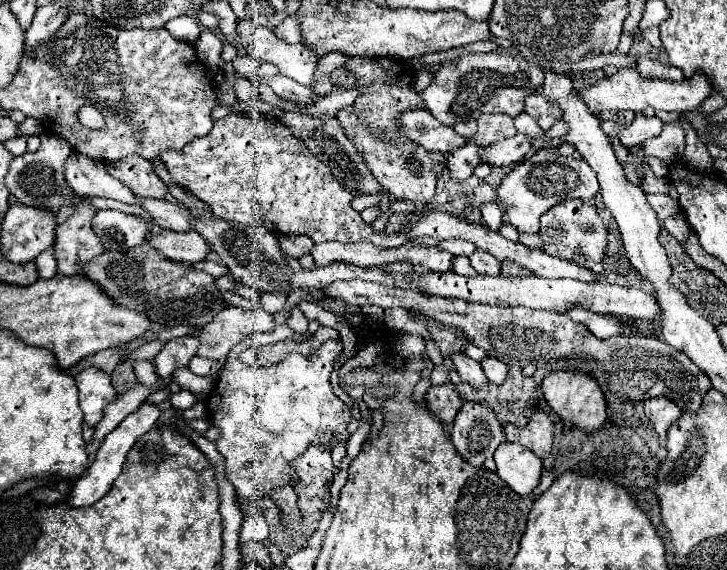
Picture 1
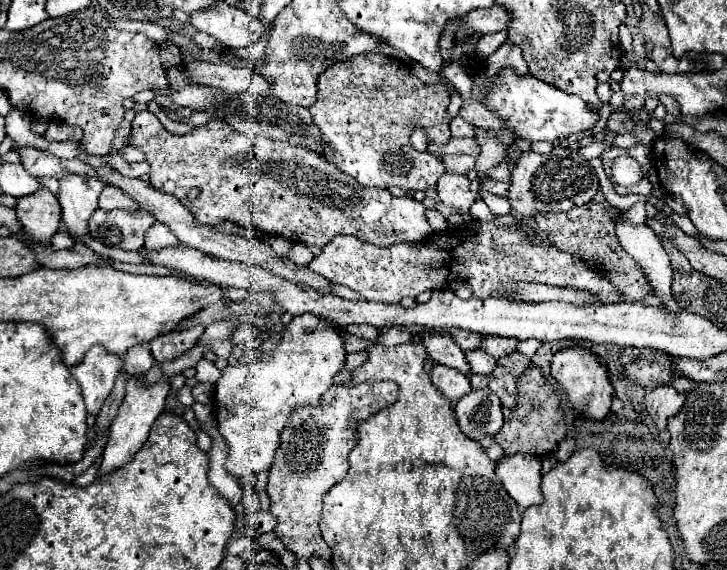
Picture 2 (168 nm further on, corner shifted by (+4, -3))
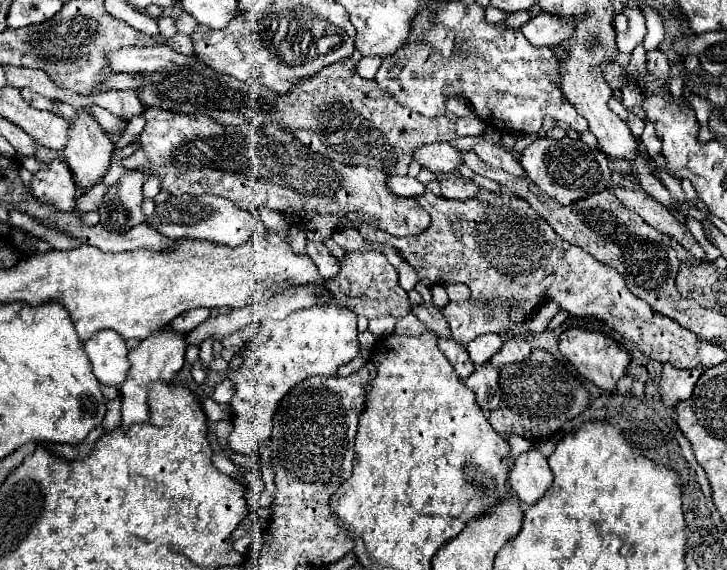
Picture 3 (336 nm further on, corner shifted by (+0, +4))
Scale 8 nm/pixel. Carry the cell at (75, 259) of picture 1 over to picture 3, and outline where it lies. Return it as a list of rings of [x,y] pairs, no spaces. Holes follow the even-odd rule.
[[[90,115],[72,119],[72,129],[68,131],[68,147],[64,149],[64,161],[72,171],[80,193],[102,181],[110,165],[110,151],[110,139],[102,133],[102,127]]]

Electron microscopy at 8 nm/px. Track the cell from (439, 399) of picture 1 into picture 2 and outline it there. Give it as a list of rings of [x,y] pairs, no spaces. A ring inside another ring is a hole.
[[[436,364],[432,368],[430,378],[432,378],[434,386],[438,386],[438,390],[442,390],[442,394],[448,396],[448,398],[452,398],[454,402],[458,398],[462,398],[462,394],[468,394],[472,390],[470,380],[468,380],[466,374],[454,370],[454,368],[442,366],[442,364]]]

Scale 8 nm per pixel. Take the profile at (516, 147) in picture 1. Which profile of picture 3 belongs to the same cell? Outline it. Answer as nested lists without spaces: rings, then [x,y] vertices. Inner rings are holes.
[[[430,143],[430,145],[418,147],[414,157],[422,167],[428,167],[438,175],[446,175],[450,171],[458,171],[458,167],[464,165],[460,155],[462,151],[452,147],[450,143]]]

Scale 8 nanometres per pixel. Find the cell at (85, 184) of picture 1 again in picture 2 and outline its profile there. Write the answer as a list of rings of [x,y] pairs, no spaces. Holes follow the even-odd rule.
[[[22,146],[22,148],[14,148],[14,150],[20,154],[22,166],[32,176],[54,176],[60,180],[64,174],[68,174],[60,166],[60,160],[46,150],[38,150],[38,148],[30,148],[30,146]]]

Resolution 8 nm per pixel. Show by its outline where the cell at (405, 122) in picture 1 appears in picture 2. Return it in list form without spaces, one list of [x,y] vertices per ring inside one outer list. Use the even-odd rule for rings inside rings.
[[[450,138],[448,146],[428,146],[432,154],[468,154],[478,156],[480,146],[474,138]]]

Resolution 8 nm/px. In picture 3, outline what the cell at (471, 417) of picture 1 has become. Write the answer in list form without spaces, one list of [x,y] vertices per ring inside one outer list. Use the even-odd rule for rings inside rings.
[[[490,365],[476,367],[476,371],[464,381],[468,389],[476,395],[476,405],[482,407],[486,413],[500,407],[500,385],[498,385],[498,371]]]

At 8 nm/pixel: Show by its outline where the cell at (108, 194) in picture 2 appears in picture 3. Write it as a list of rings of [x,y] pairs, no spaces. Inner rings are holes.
[[[98,183],[98,185],[94,185],[94,187],[90,187],[84,195],[80,195],[78,199],[76,199],[76,205],[78,203],[84,203],[86,207],[76,207],[80,213],[86,213],[86,211],[98,211],[98,207],[100,207],[100,203],[104,201],[104,195],[108,193],[108,187],[104,185],[104,183]]]

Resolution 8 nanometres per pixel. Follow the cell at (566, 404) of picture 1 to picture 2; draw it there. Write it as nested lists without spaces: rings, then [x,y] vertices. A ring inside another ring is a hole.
[[[578,346],[558,350],[552,358],[552,376],[566,390],[568,400],[572,402],[578,414],[584,414],[590,418],[604,418],[610,412],[614,388],[608,378],[608,368],[602,362],[598,362],[598,358],[590,350],[578,348]]]

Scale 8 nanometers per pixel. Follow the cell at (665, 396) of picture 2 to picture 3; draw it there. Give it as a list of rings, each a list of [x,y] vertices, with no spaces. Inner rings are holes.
[[[664,365],[662,379],[660,379],[660,391],[662,391],[662,403],[668,409],[674,409],[680,401],[690,399],[692,389],[702,375],[702,367],[698,369],[674,369],[672,365]]]

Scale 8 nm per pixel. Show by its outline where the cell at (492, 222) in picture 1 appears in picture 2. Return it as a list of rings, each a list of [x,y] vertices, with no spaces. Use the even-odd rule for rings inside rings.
[[[480,188],[480,198],[488,204],[488,208],[494,212],[494,214],[510,214],[510,202],[506,196],[498,196],[498,194],[492,194],[492,192],[486,192]]]

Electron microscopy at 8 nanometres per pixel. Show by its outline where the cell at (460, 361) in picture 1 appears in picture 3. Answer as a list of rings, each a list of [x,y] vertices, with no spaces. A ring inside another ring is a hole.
[[[418,305],[418,307],[414,307],[412,309],[412,313],[432,331],[432,333],[436,333],[438,337],[442,337],[442,339],[452,339],[452,331],[450,331],[450,327],[448,327],[448,321],[444,319],[444,315],[442,315],[442,311],[438,309],[438,307],[428,307],[428,305]]]

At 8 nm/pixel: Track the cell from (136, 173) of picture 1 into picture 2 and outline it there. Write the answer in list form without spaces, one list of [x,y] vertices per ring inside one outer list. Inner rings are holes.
[[[60,160],[60,162],[62,162],[62,168],[64,170],[70,170],[70,174],[86,174],[86,176],[100,178],[96,170],[92,170],[88,164],[84,164],[80,160]]]

